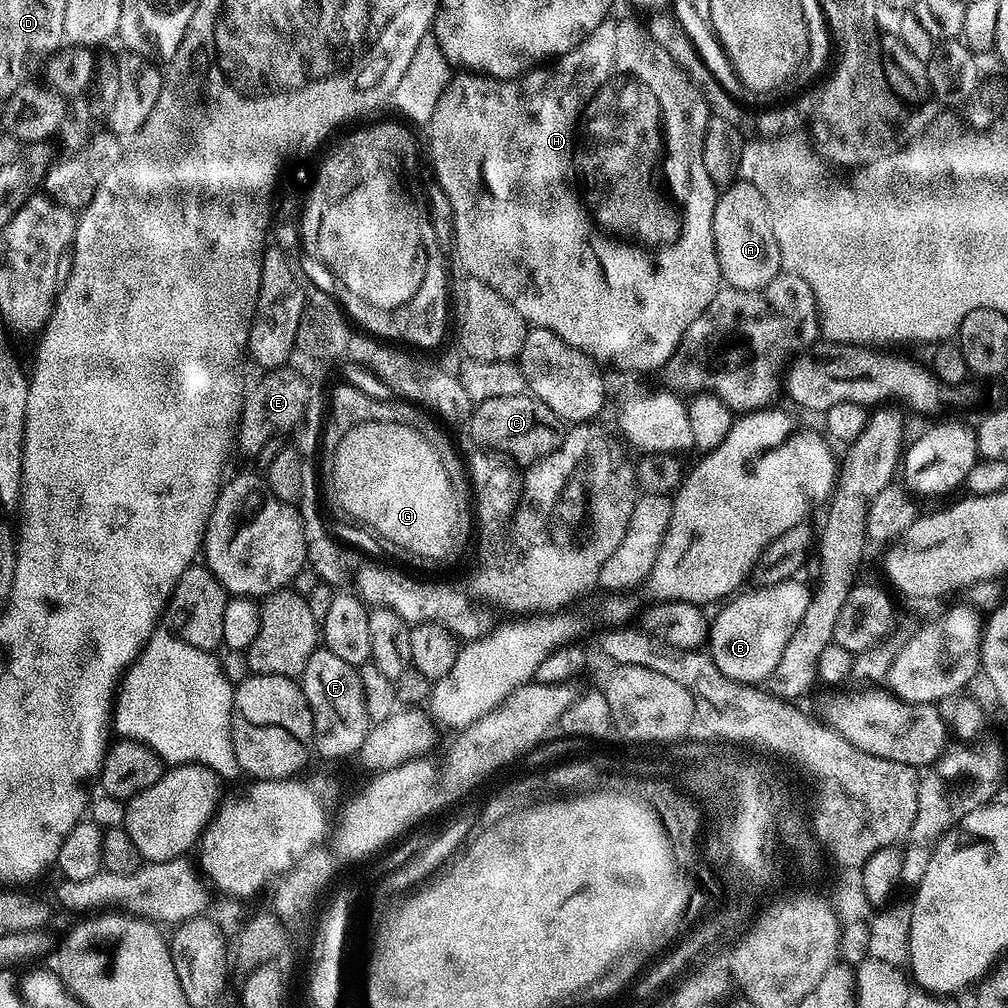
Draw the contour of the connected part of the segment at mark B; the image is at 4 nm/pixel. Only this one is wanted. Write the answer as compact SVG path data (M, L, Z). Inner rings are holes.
M793 578L783 584L759 587L758 592L745 591L721 607L725 608L716 620L714 616L708 629L706 648L722 675L735 684L749 686L767 681L774 666L778 666L778 658L782 658L782 650L786 650L786 642L790 642L790 634L804 623L810 588L798 581Z

